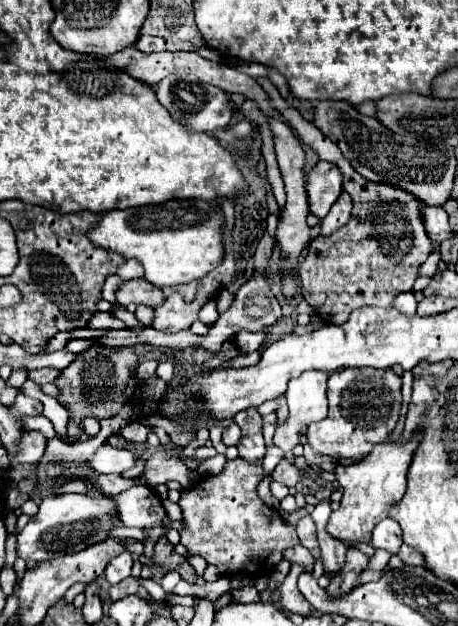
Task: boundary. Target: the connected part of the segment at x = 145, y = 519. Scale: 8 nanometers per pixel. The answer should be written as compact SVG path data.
M143 485L131 487L115 497L119 505L119 519L125 527L155 527L161 525L163 529L171 529L171 521L165 523L167 513L165 507L161 505L161 499Z

